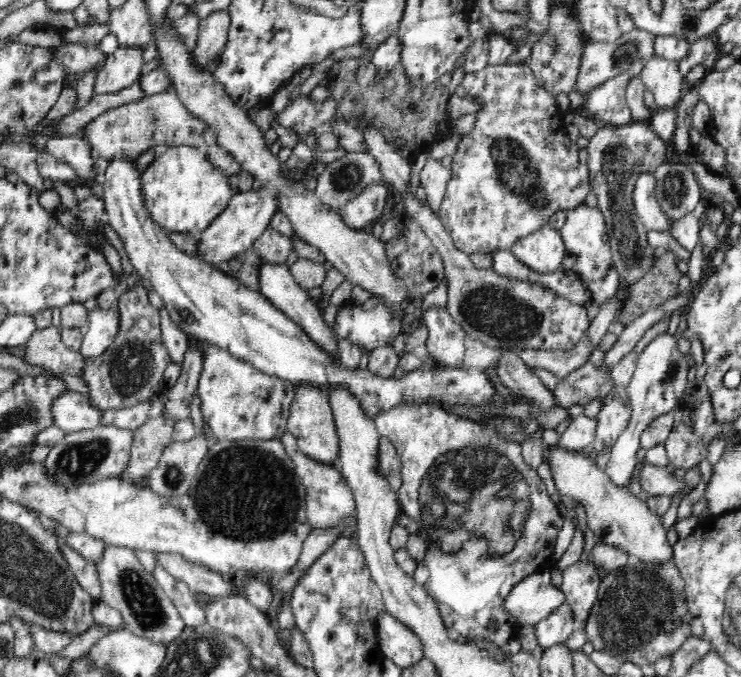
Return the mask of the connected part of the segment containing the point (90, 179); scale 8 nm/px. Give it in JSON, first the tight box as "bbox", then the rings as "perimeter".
{"bbox":[45,135,95,183],"perimeter":[[[79,135],[54,137],[47,141],[45,150],[54,158],[68,163],[76,171],[79,182],[95,183],[95,174],[92,169],[94,154],[90,144]]]}

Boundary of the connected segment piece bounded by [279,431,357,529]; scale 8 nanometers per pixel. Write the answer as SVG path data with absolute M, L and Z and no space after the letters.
M291 432L281 434L280 442L294 463L296 474L304 484L306 513L308 523L313 529L348 529L357 527L357 509L355 499L347 482L341 476L337 466L327 466L305 455L298 446L298 440Z

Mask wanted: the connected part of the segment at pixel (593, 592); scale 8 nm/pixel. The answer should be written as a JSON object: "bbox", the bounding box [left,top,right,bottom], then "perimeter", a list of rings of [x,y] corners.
{"bbox":[560,561,602,623],"perimeter":[[[579,561],[568,566],[562,573],[560,589],[565,594],[565,602],[572,609],[573,618],[586,623],[602,580],[598,575],[598,568],[591,562]]]}

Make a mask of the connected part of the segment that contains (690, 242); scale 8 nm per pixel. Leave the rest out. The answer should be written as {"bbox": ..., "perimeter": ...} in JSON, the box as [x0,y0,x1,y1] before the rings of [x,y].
{"bbox":[667,194,711,252],"perimeter":[[[706,194],[690,214],[686,214],[680,220],[672,221],[672,228],[667,230],[678,241],[680,246],[683,246],[689,252],[694,250],[696,242],[700,240],[699,234],[702,226],[700,218],[704,218],[705,209],[711,204],[711,198]]]}

